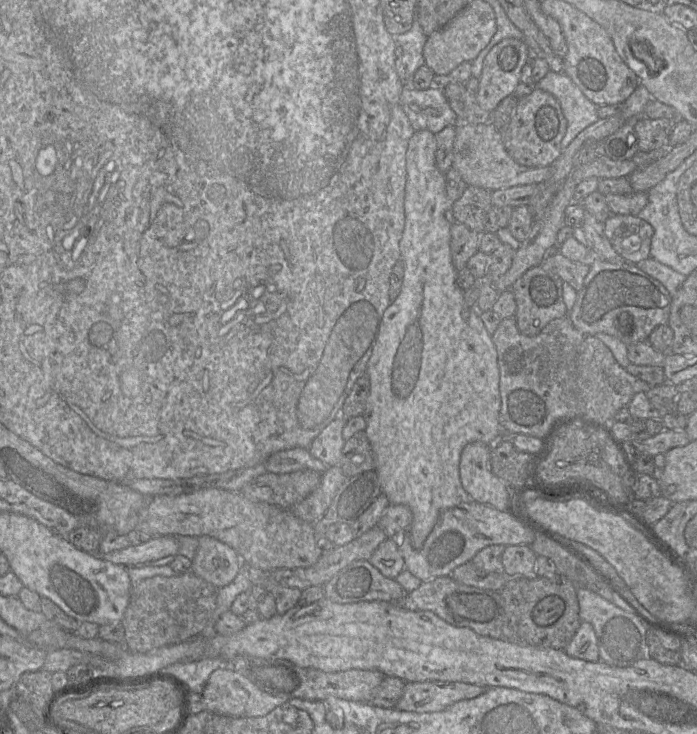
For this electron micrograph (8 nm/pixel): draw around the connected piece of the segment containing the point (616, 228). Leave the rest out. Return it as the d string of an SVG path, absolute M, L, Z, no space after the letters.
M611 214L603 223L613 249L627 262L637 264L650 258L653 227L638 216Z

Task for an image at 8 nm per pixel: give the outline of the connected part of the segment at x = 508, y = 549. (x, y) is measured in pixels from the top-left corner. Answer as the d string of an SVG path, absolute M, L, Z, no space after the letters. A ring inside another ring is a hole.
M506 546L502 554L504 574L508 578L538 578L535 570L536 560L537 555L531 550L530 546Z

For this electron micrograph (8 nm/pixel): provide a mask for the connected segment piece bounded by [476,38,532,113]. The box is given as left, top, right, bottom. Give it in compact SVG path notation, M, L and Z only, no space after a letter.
M505 38L497 43L484 59L479 89L478 104L492 112L505 97L514 94L521 70L531 59L524 40Z

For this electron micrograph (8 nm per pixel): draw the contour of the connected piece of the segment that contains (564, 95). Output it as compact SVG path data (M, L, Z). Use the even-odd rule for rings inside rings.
M550 70L537 83L537 87L558 100L566 119L567 129L561 141L562 151L581 131L599 120L598 106L592 103L564 72Z

